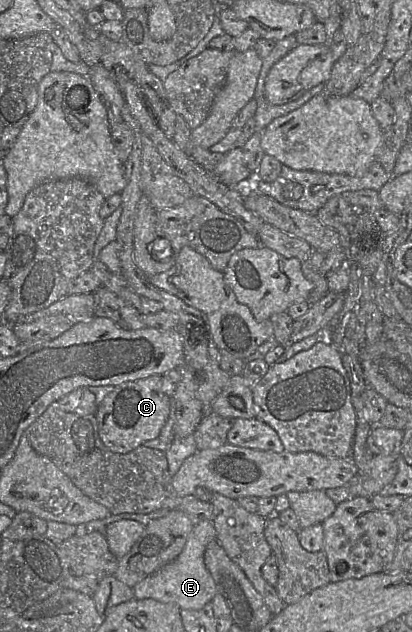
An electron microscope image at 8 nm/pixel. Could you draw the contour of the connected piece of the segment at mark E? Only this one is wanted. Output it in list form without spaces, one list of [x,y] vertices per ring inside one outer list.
[[[212,520],[196,523],[181,553],[173,561],[147,576],[132,588],[134,598],[152,598],[163,603],[174,603],[180,609],[199,610],[203,608],[212,601],[217,593],[216,583],[204,563],[206,547],[214,539],[216,539],[216,530]]]

